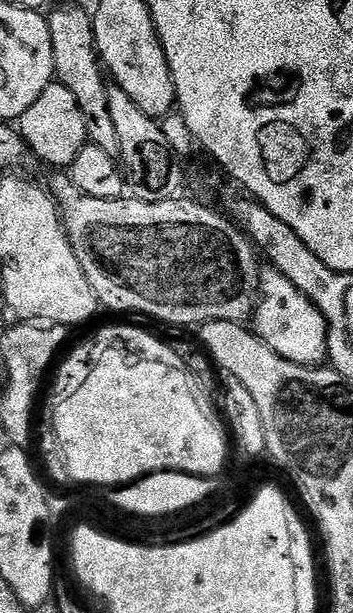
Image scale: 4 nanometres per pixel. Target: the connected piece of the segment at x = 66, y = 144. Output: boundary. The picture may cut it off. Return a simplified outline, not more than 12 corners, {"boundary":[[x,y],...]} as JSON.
{"boundary":[[50,83],[19,120],[26,148],[68,169],[89,143],[75,96]]}

